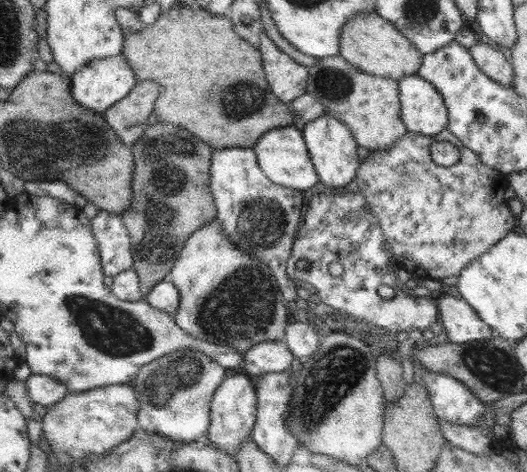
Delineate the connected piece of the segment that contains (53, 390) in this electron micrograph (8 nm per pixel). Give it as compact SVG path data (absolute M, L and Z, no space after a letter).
M32 373L25 382L26 387L28 387L31 402L40 403L47 407L47 409L50 409L51 406L54 406L57 403L60 403L60 401L62 401L70 392L67 385L64 385L61 381L47 375Z

